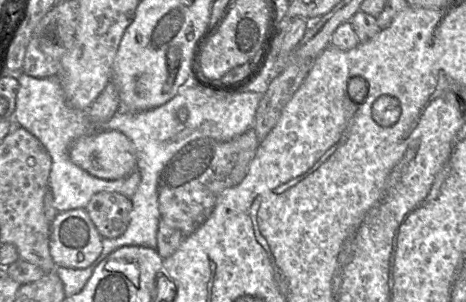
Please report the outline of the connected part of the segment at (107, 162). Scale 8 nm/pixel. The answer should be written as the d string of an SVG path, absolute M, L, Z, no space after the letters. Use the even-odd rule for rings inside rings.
M115 130L79 137L72 142L69 155L77 166L100 179L122 179L137 169L134 144Z

